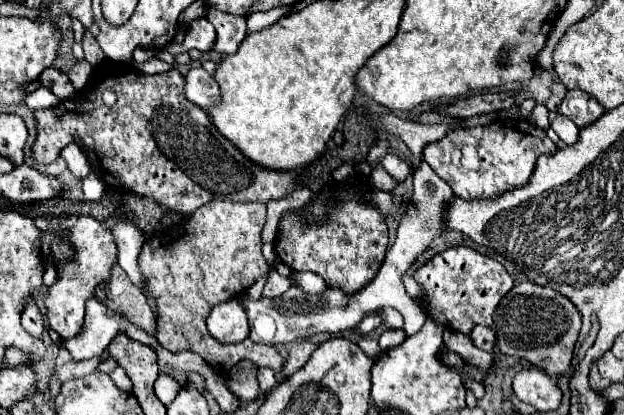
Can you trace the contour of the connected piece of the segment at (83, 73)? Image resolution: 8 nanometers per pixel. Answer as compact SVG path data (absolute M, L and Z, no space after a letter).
M78 60L78 62L68 70L68 78L70 78L70 82L72 82L72 86L74 86L76 90L82 90L84 86L88 86L90 72L92 72L92 66L90 66L86 60Z

